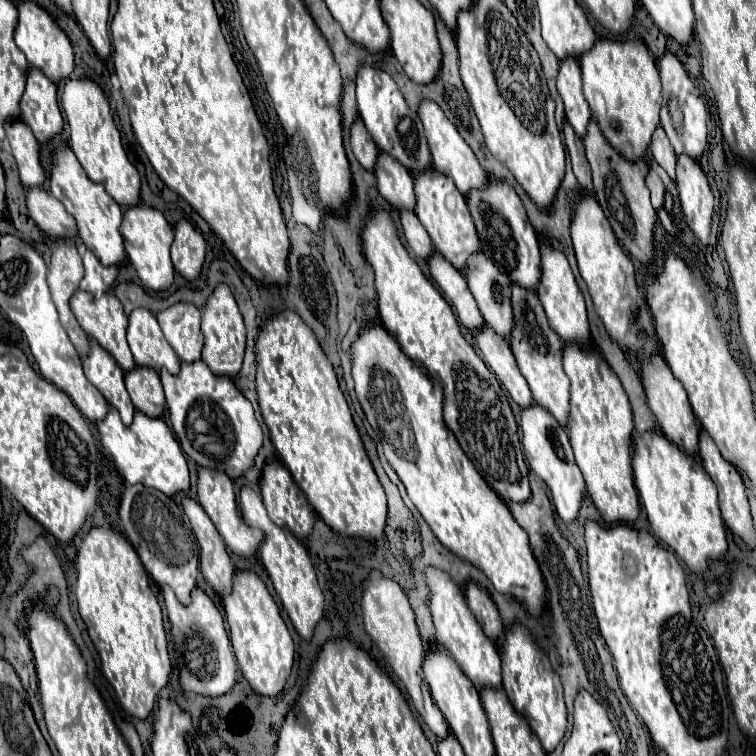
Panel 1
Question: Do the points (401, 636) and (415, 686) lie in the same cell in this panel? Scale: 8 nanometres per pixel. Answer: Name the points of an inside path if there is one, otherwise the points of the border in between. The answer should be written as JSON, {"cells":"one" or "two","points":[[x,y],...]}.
{"cells":"one","points":[[410,667]]}

